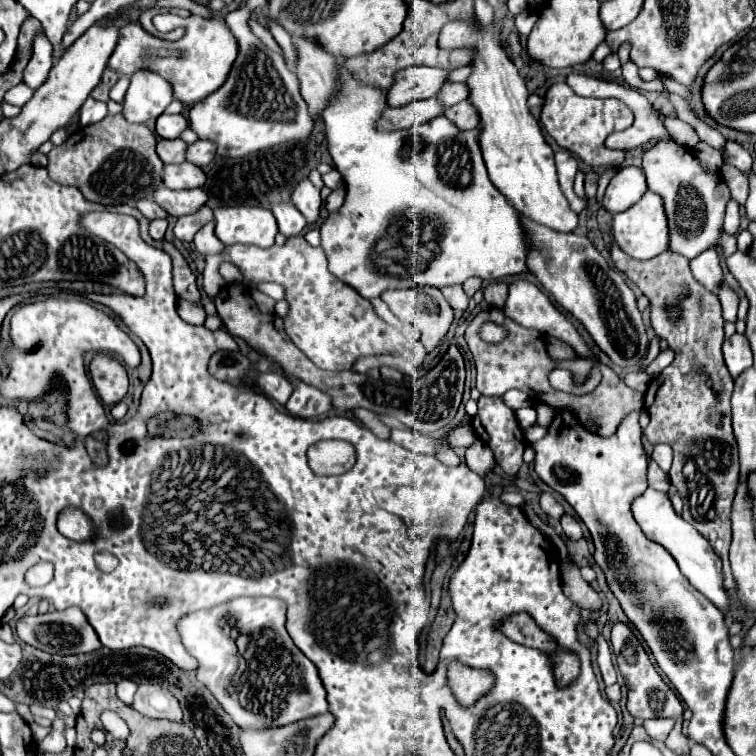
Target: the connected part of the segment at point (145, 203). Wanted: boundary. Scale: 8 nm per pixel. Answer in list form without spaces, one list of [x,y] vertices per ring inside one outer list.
[[[140,199],[138,203],[136,203],[136,207],[144,213],[144,217],[148,217],[148,219],[166,219],[168,217],[168,213],[160,207],[160,205],[156,205],[152,199]]]

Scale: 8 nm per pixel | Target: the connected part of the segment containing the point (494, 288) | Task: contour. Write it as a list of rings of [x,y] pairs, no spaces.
[[[496,281],[496,283],[490,283],[484,287],[484,299],[490,307],[502,309],[506,297],[508,297],[508,285],[502,281]]]

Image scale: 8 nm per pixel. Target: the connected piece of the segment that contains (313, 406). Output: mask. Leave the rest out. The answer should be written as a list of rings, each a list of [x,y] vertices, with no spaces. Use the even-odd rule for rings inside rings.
[[[288,377],[294,385],[294,393],[290,397],[290,401],[286,403],[286,409],[290,411],[290,415],[300,417],[300,419],[308,419],[308,417],[318,417],[322,413],[326,413],[328,409],[332,409],[330,405],[330,397],[326,393],[322,393],[316,387],[310,387],[298,379]]]

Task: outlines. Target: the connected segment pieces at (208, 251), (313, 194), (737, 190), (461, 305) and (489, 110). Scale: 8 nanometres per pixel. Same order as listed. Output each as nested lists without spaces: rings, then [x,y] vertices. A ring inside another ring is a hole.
[[[214,223],[204,225],[194,237],[194,245],[202,255],[220,255],[224,251],[224,243],[214,235]]]
[[[308,179],[300,181],[298,187],[294,189],[292,203],[304,215],[304,219],[308,223],[316,223],[318,213],[320,213],[320,205],[322,205],[322,199],[320,199],[320,191]]]
[[[724,165],[722,167],[722,177],[732,191],[732,199],[736,199],[740,205],[744,205],[746,197],[748,197],[748,191],[750,191],[748,175],[742,173],[740,169],[736,169],[734,165]]]
[[[452,285],[452,287],[444,287],[444,289],[442,289],[442,293],[444,293],[446,301],[450,303],[450,307],[452,307],[454,311],[460,311],[460,313],[462,313],[462,311],[466,311],[469,298],[466,297],[466,293],[464,293],[462,285]]]
[[[454,19],[450,23],[446,23],[440,31],[438,37],[438,45],[440,49],[472,49],[472,73],[466,79],[468,85],[468,101],[472,103],[472,107],[478,111],[480,117],[480,135],[478,135],[478,145],[488,169],[490,181],[496,185],[496,189],[514,205],[516,211],[520,211],[522,215],[530,217],[532,221],[546,225],[554,231],[560,233],[572,233],[578,225],[578,215],[570,209],[560,185],[558,185],[558,177],[556,177],[556,165],[554,165],[554,151],[548,145],[542,127],[538,123],[538,119],[530,113],[526,101],[528,101],[528,89],[526,83],[522,79],[522,75],[518,73],[516,65],[512,63],[512,59],[508,57],[508,53],[502,47],[502,23],[500,21],[492,21],[490,25],[482,25],[478,19],[474,21],[462,21],[462,19]]]

